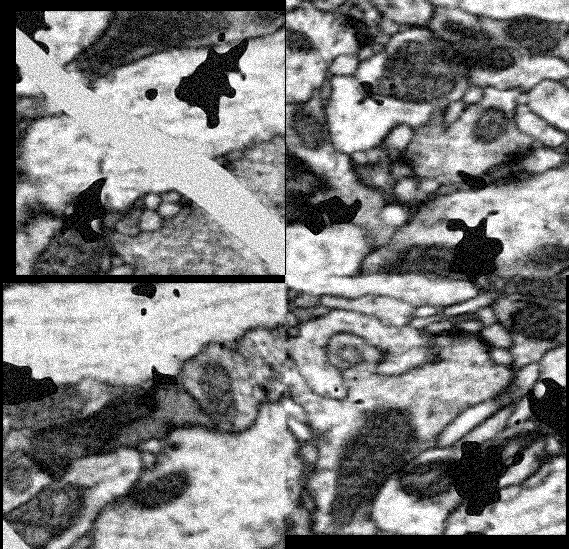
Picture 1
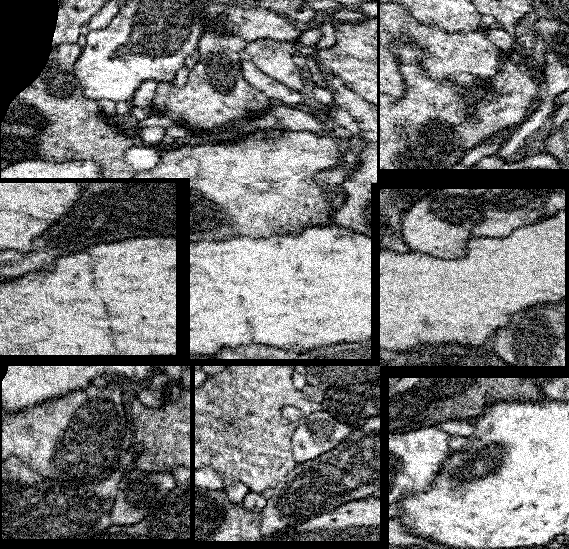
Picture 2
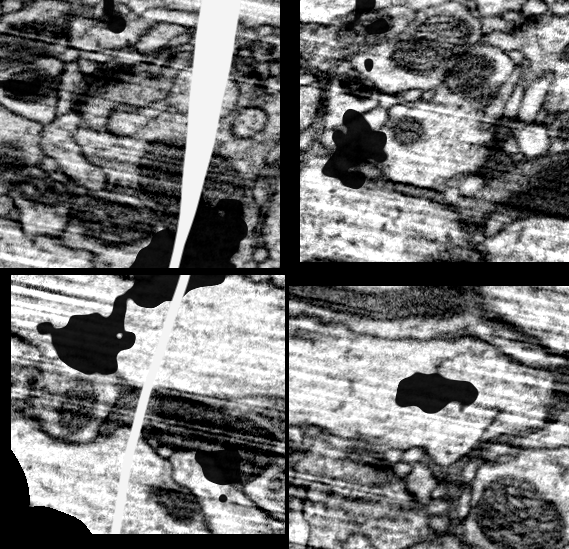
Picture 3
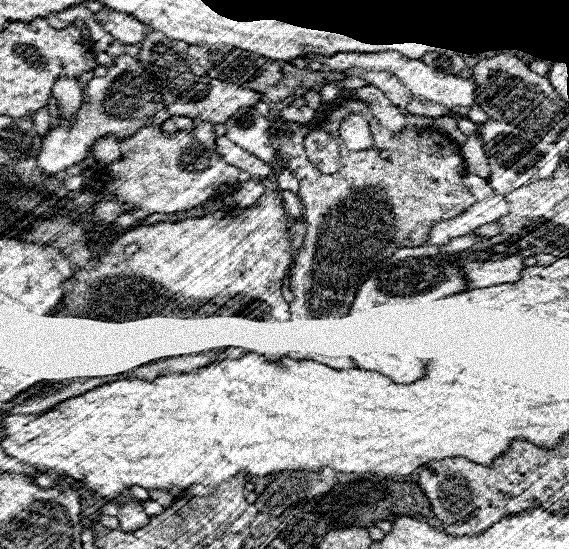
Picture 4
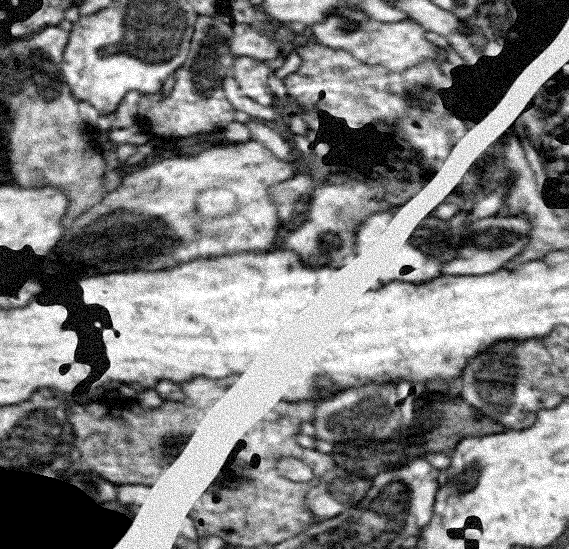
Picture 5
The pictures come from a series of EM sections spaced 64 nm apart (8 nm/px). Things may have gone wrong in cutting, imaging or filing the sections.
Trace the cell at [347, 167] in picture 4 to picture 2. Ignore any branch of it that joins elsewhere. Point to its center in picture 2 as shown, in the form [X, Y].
[439, 129]

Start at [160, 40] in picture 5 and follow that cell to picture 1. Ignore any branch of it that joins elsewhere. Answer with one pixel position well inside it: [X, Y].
[418, 75]

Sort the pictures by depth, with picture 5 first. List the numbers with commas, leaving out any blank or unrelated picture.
5, 2, 1, 4, 3

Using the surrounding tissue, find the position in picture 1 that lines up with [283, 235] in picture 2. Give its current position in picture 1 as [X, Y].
[264, 32]

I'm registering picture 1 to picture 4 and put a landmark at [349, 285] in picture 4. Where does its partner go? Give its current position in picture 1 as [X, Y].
[375, 486]

